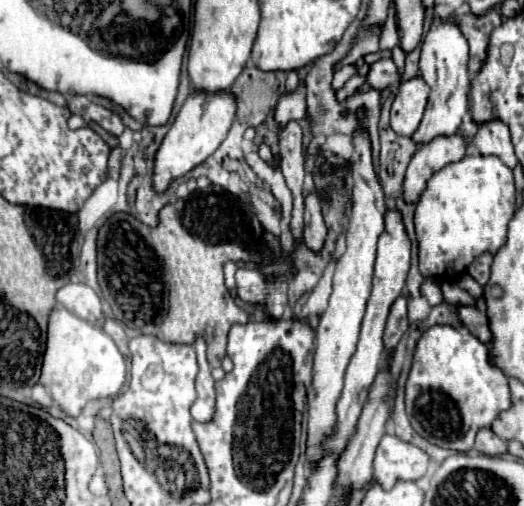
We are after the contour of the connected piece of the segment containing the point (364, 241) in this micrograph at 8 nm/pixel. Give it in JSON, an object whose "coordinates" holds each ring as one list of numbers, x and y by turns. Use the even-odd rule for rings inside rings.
{"coordinates":[[356,132,354,136,354,154,350,158,352,162,352,216,350,226,346,234,346,252,336,264,334,272,334,290,330,296,328,310,320,318,320,324,316,326,316,350,314,350,314,380,312,390,308,392,308,458,318,460,322,456,320,442,326,434,332,432,336,422,336,400,342,392,342,378,344,370,356,350,358,334,362,316,366,310,366,300,372,290,372,268,376,260,376,240,384,230,384,212,386,212,386,200,384,190,378,184,378,176,372,166,370,156,370,140,368,134]]}

